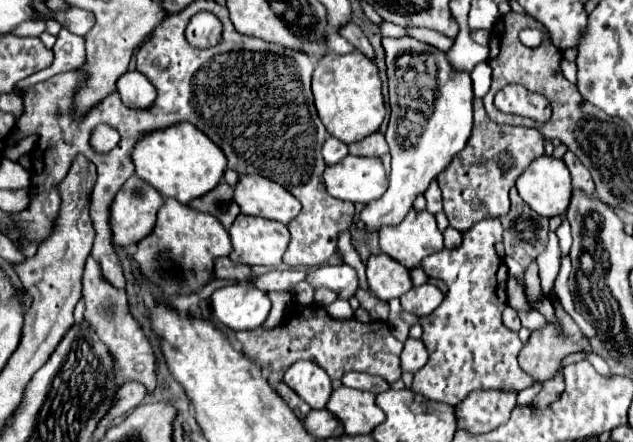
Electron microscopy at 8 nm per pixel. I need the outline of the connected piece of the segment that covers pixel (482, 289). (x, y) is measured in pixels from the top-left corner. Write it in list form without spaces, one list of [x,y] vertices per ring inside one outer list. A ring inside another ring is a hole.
[[[486,218],[464,234],[462,246],[436,252],[422,260],[422,268],[428,276],[448,284],[444,304],[432,314],[416,318],[404,312],[408,324],[422,322],[424,326],[422,340],[430,352],[430,360],[414,374],[412,390],[428,400],[456,406],[472,390],[496,388],[518,392],[534,384],[534,380],[518,366],[518,352],[524,346],[518,332],[512,332],[502,324],[502,310],[508,306],[508,268],[494,250],[494,244],[500,240],[502,224],[494,218]]]

